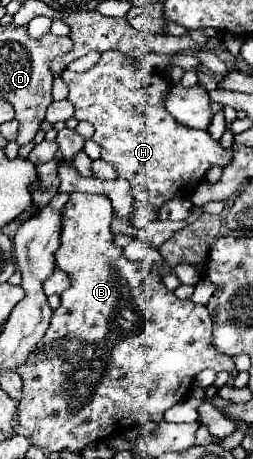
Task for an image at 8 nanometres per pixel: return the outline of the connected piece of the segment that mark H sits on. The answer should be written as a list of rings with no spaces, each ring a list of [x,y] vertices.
[[[105,51],[99,63],[85,71],[63,71],[61,77],[69,87],[69,101],[75,105],[75,117],[95,127],[93,141],[101,145],[101,159],[117,165],[121,177],[131,183],[135,229],[147,227],[157,219],[163,203],[181,197],[189,199],[213,165],[229,165],[231,149],[223,149],[207,131],[191,129],[177,123],[165,109],[165,97],[171,89],[165,71],[143,69],[123,53]]]

